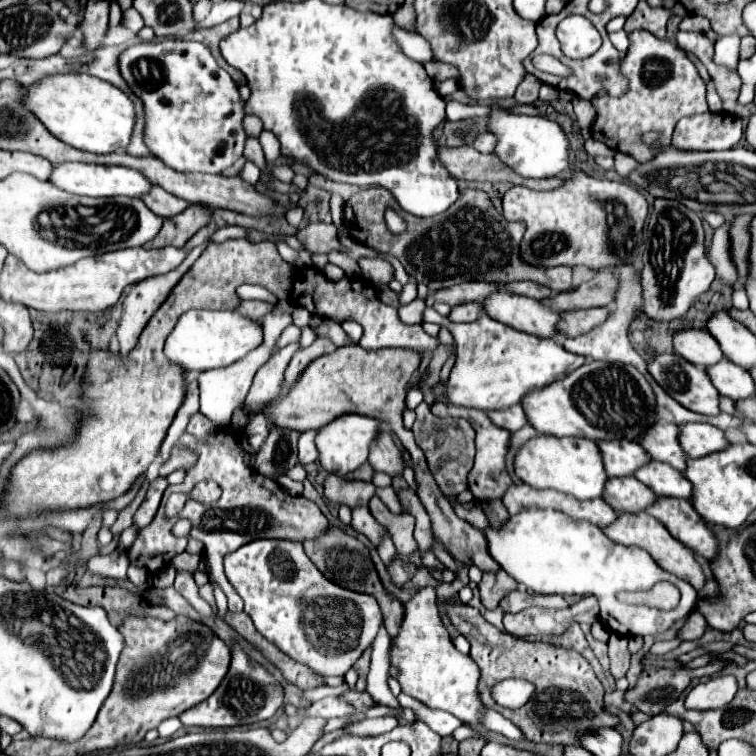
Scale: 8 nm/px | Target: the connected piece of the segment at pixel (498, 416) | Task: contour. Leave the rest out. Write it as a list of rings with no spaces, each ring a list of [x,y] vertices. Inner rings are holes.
[[[513,405],[511,409],[501,409],[501,411],[489,411],[487,417],[497,425],[497,427],[503,427],[507,431],[517,431],[521,429],[527,419],[525,419],[525,413],[521,409],[521,405]]]

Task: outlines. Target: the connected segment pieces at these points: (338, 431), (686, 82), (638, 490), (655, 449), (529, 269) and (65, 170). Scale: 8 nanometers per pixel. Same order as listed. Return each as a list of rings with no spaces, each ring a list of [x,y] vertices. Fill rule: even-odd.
[[[349,413],[349,415],[341,415],[335,421],[327,423],[323,429],[317,429],[315,435],[315,445],[319,449],[319,463],[327,473],[333,475],[347,475],[351,471],[355,471],[357,467],[361,467],[367,461],[369,455],[369,445],[375,439],[379,431],[379,421],[365,417],[365,415],[357,415],[357,413]]]
[[[647,31],[629,33],[629,51],[621,63],[623,73],[631,79],[631,89],[623,97],[593,97],[597,117],[591,125],[591,137],[605,143],[613,151],[627,153],[639,163],[649,161],[653,151],[639,141],[647,131],[659,131],[663,145],[671,141],[675,123],[681,117],[709,111],[705,99],[705,83],[689,61],[687,53],[669,41],[659,41]]]
[[[615,477],[607,481],[603,501],[617,513],[639,513],[655,501],[655,493],[641,481],[635,481],[635,477]]]
[[[657,421],[655,425],[651,425],[651,429],[647,429],[647,437],[643,437],[641,447],[647,449],[647,453],[651,453],[655,461],[669,463],[671,467],[683,473],[687,455],[679,447],[677,437],[679,437],[679,427],[675,423]]]
[[[369,187],[355,193],[349,201],[345,201],[345,219],[343,225],[353,241],[361,245],[369,245],[371,249],[395,255],[409,277],[417,283],[423,283],[433,293],[435,289],[447,289],[451,285],[459,285],[463,281],[535,281],[553,291],[569,291],[571,289],[571,269],[555,267],[555,269],[535,269],[535,265],[527,265],[519,257],[519,243],[525,233],[523,221],[507,221],[493,207],[487,193],[477,189],[465,189],[459,199],[451,205],[451,209],[435,215],[435,217],[415,217],[397,207],[397,201],[391,197],[387,189]],[[395,209],[405,221],[407,229],[399,235],[391,233],[385,223],[385,211]]]
[[[59,163],[53,165],[51,185],[73,193],[73,195],[85,195],[85,197],[115,197],[115,195],[127,195],[127,197],[143,197],[151,183],[135,169],[129,167],[107,167],[107,165],[89,165],[89,163]]]

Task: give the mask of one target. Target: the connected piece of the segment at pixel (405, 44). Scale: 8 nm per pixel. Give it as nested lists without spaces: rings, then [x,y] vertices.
[[[395,25],[393,35],[399,41],[403,53],[407,53],[411,59],[415,59],[419,63],[427,63],[427,61],[435,59],[435,55],[431,53],[431,45],[423,37],[419,37],[419,33],[407,33]]]

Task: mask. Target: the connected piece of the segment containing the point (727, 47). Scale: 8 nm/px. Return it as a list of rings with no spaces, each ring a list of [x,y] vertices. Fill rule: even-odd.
[[[739,35],[719,37],[715,43],[715,63],[735,69],[739,63],[739,41]]]

